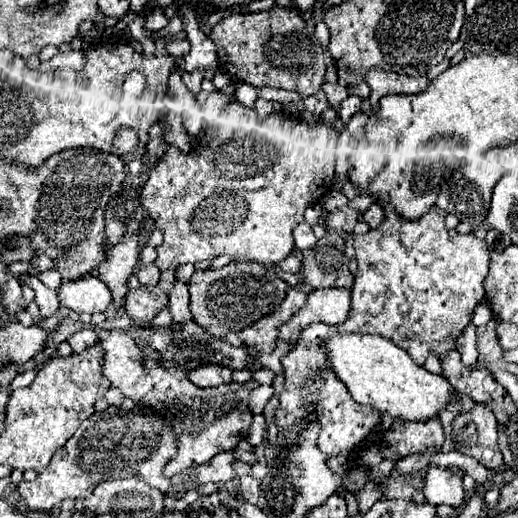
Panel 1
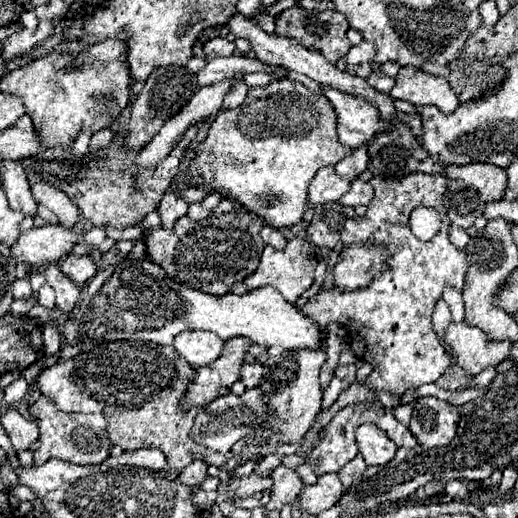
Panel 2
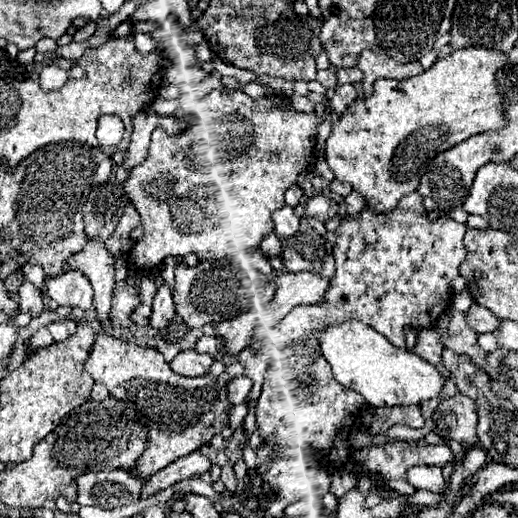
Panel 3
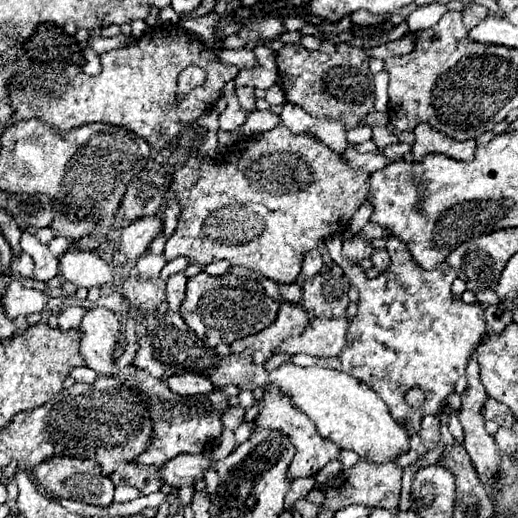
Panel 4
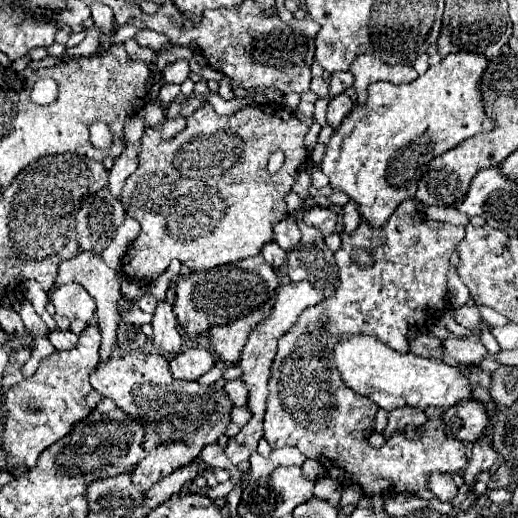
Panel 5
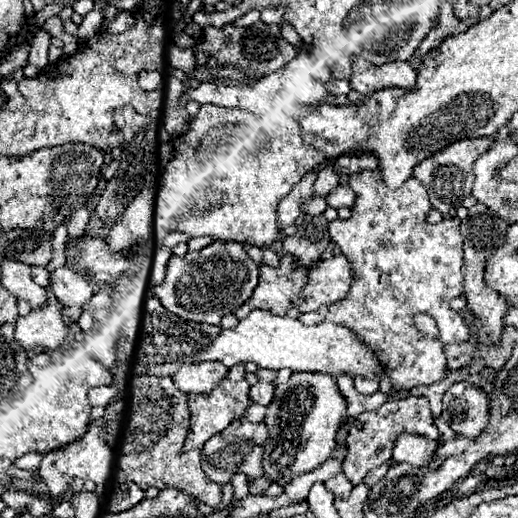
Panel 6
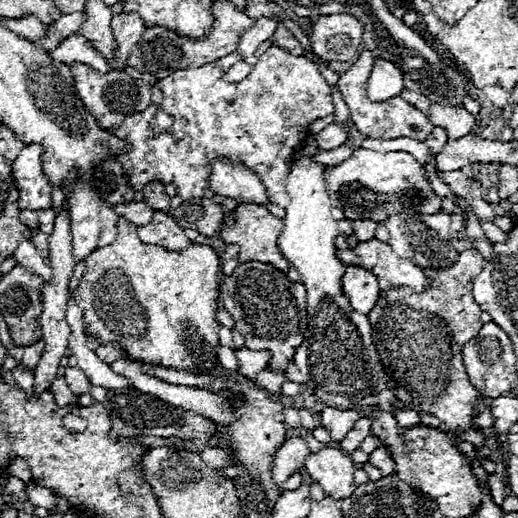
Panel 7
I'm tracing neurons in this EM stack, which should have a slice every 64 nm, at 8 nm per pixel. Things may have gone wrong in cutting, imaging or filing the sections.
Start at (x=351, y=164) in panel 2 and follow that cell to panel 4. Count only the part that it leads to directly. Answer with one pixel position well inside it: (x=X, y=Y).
(x=357, y=250)

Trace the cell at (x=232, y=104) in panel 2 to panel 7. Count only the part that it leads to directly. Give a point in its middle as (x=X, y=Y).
(x=109, y=352)

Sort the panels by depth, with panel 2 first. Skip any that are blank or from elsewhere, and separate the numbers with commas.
2, 7, 6, 4, 1, 3, 5

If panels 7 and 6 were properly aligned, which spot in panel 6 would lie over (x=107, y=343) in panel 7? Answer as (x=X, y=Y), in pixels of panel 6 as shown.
(x=196, y=124)

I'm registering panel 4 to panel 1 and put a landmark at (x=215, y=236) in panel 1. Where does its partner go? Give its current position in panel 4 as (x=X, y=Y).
(x=223, y=245)

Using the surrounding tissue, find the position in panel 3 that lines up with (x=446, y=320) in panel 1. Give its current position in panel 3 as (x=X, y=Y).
(x=427, y=304)

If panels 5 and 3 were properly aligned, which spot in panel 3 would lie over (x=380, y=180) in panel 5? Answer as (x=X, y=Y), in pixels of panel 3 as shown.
(x=382, y=175)

